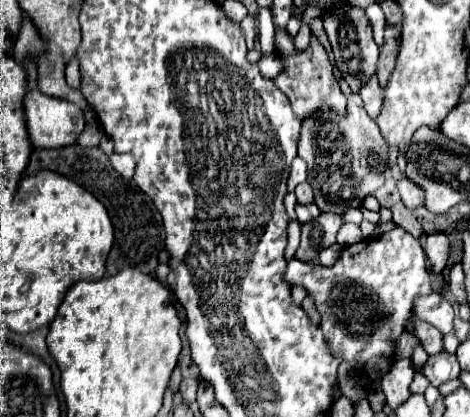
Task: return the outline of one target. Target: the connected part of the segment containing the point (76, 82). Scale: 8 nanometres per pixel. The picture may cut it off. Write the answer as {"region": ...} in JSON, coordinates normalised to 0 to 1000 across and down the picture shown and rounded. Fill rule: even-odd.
{"region":[[[153,141],[140,161],[140,194],[153,213],[170,213],[170,170],[166,170],[166,146]]]}

